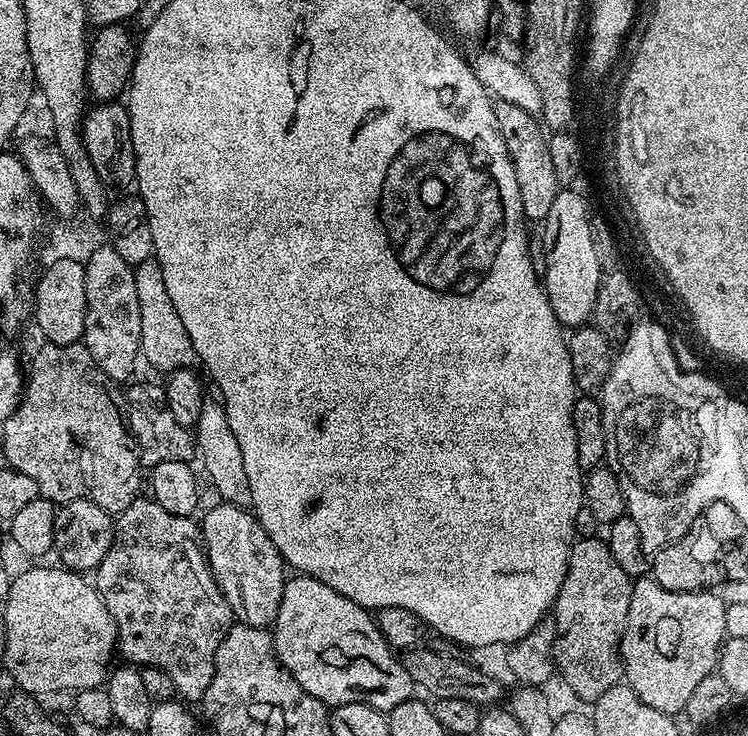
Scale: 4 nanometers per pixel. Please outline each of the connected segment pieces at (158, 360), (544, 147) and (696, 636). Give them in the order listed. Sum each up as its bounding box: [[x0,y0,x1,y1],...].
[[134,258,196,374],[494,100,561,222],[620,578,727,714]]

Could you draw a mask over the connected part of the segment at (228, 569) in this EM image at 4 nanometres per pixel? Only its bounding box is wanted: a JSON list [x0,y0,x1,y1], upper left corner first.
[202,502,286,629]

